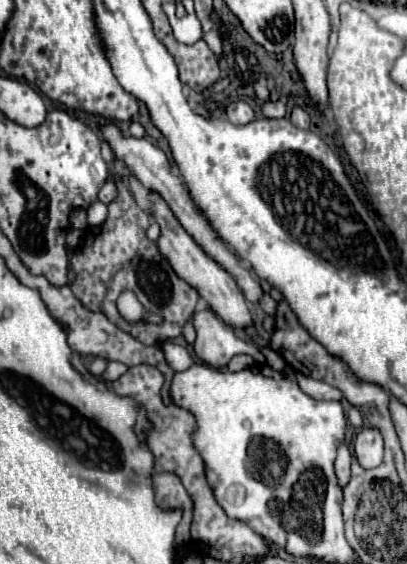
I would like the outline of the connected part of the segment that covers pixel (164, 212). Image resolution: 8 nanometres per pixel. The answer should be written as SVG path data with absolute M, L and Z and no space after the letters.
M151 193L151 201L153 201L153 219L159 223L161 227L161 237L157 241L159 251L163 253L163 257L171 263L173 271L177 271L177 275L187 281L193 289L197 289L197 293L209 303L209 307L231 327L251 327L253 319L245 301L245 295L241 293L241 289L237 287L235 279L221 267L217 265L213 259L209 259L205 255L205 251L201 251L201 247L193 241L193 237L181 227L181 223L175 219L173 211L169 209L169 205L157 195Z

